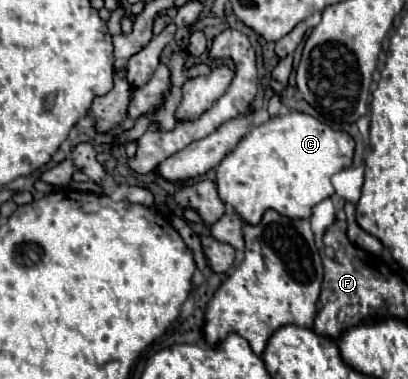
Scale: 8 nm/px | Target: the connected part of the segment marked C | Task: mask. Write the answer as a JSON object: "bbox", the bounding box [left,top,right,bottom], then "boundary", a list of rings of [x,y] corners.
{"bbox":[217,111,355,225],"boundary":[[[287,111],[283,115],[271,117],[267,123],[251,127],[249,133],[237,143],[237,147],[225,155],[225,159],[217,167],[217,191],[221,201],[233,205],[233,209],[251,225],[257,225],[267,209],[275,209],[277,213],[283,213],[291,219],[309,219],[311,209],[319,201],[335,193],[331,175],[351,167],[353,149],[355,141],[349,133],[331,129],[329,125],[317,121],[307,113]]]}

